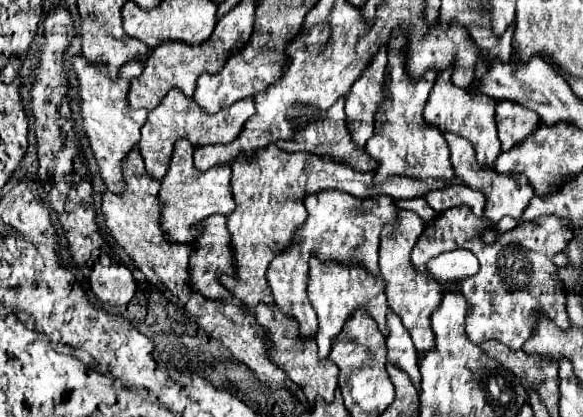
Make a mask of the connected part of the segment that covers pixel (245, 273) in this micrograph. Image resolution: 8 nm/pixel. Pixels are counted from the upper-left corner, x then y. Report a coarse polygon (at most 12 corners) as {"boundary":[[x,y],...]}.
{"boundary":[[285,153],[231,163],[235,273],[219,283],[247,309],[307,221],[303,197],[425,197],[461,181],[389,177]]}

